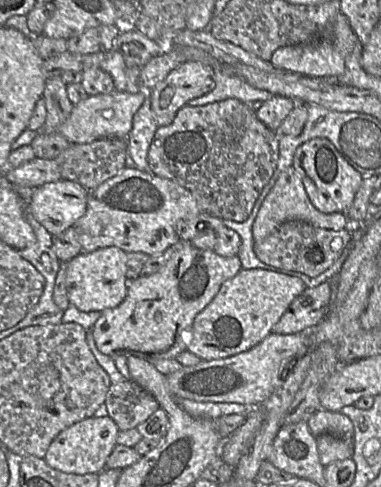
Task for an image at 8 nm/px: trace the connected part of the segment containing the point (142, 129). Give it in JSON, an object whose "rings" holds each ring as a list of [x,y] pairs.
{"rings":[[[148,97],[133,115],[132,128],[127,136],[128,154],[140,171],[150,172],[147,153],[157,128]]]}

